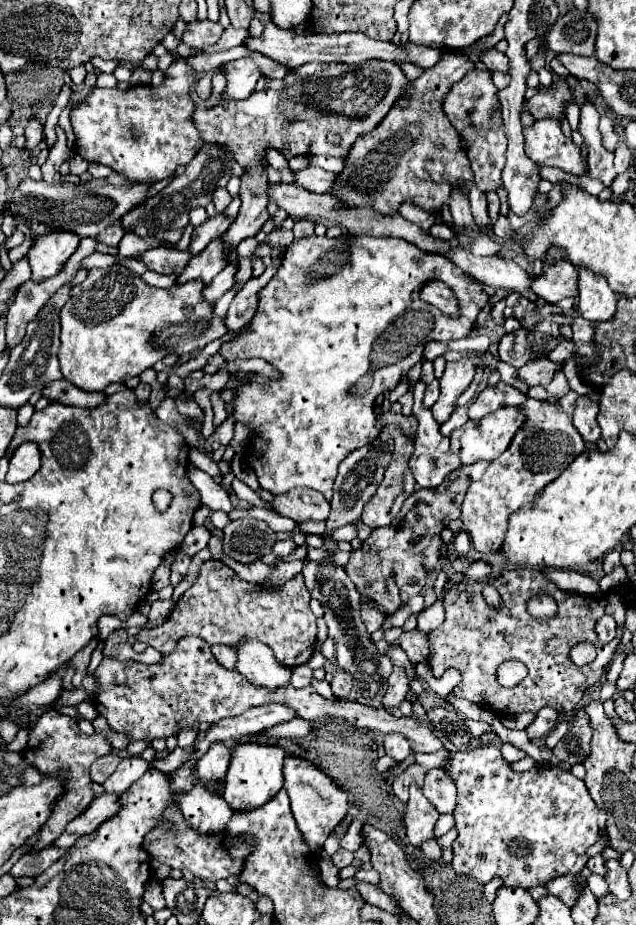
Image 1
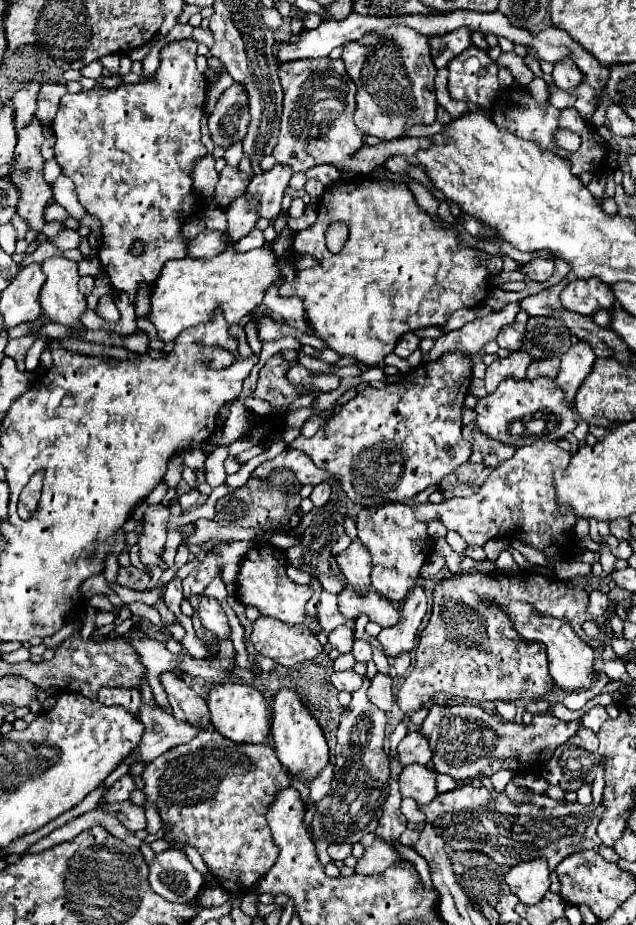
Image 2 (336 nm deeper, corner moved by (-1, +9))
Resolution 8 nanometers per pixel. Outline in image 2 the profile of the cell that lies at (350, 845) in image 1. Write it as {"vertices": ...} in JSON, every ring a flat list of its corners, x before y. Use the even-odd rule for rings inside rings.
{"vertices":[[331,844,327,852,331,860,345,860,347,856,351,856,351,846,349,844]]}

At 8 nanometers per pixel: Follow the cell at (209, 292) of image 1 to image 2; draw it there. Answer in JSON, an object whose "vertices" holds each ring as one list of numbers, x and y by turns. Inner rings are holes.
{"vertices":[[253,228,245,238,241,238,241,240,235,244,235,250,247,252,247,250,253,250,253,248,261,248,263,244,265,244,263,232,261,232,259,228]]}

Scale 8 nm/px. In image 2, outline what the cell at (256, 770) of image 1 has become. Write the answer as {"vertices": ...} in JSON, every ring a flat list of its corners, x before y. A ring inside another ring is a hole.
{"vertices":[[235,682,215,684,207,696,207,704,209,704,213,728,225,738,233,742,253,742,253,744,267,742,267,734,269,734,267,704,259,690,247,684,235,684]]}

